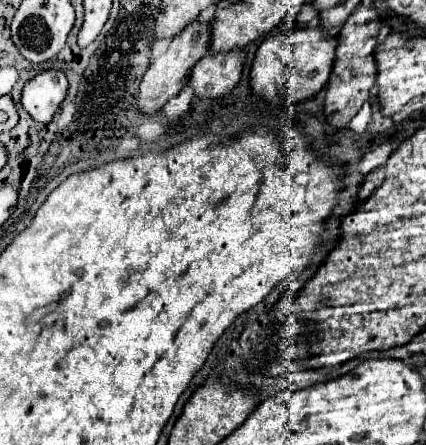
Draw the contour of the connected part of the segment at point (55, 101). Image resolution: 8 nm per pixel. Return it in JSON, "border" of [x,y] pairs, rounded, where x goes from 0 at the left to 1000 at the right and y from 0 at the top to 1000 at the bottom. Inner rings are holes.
{"border":[[[106,157],[54,198],[49,234],[87,274],[120,274],[157,216],[157,171],[138,157]]]}

